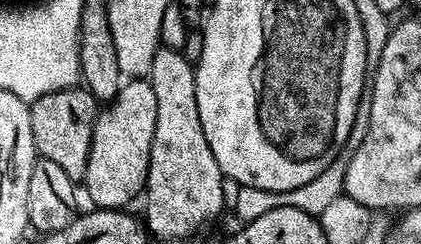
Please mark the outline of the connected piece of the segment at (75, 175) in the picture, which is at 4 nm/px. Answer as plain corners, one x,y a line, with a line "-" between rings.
76,87
41,95
41,99
30,102
29,108
29,127
33,127
36,154
57,163
57,167
61,167
71,181
82,182
89,163
89,147
95,119
101,108
100,102
96,101
90,89

